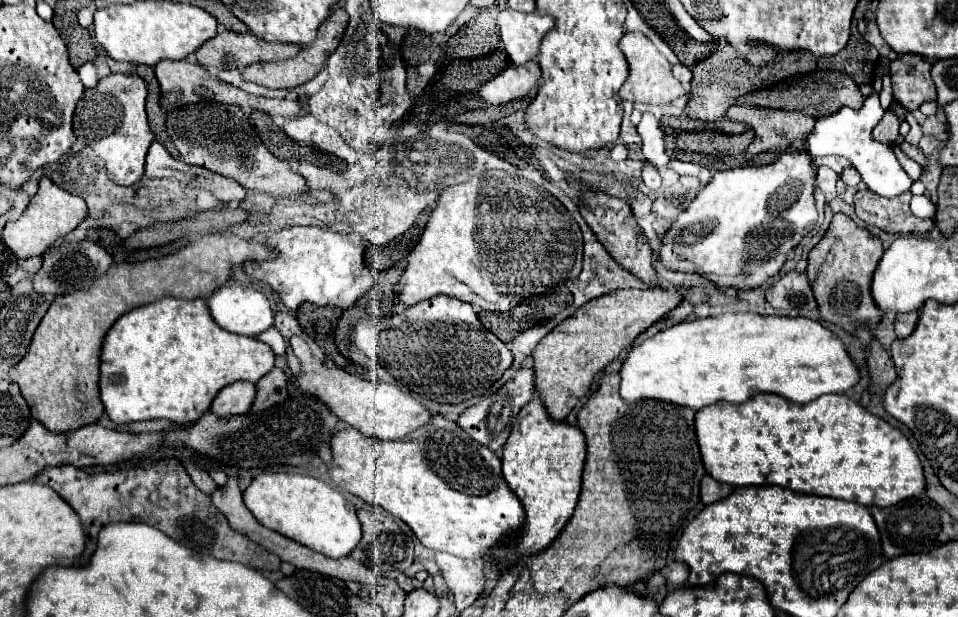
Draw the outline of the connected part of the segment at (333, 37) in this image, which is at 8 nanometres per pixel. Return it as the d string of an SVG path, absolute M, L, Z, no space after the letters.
M336 9L328 15L328 19L320 25L318 29L318 35L316 39L302 47L302 51L292 57L292 59L286 59L286 61L276 61L276 63L256 63L256 65L248 65L242 69L242 77L246 81L252 81L252 83L258 83L262 87L268 87L268 89L282 89L282 87L296 87L296 85L302 85L306 81L310 81L326 63L328 55L340 45L340 39L346 31L346 25L348 25L348 13L344 9Z

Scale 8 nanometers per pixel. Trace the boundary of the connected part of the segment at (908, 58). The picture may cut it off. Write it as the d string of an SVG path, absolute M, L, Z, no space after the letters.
M902 53L890 63L894 99L908 111L916 111L926 101L936 101L930 67L926 57L916 53Z

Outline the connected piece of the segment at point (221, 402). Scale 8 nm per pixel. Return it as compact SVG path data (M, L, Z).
M236 381L226 385L212 403L212 413L220 417L232 417L232 415L246 415L254 403L256 397L256 385L250 381Z

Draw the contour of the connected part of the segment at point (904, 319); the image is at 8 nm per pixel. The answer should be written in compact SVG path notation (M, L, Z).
M910 311L910 313L900 313L896 315L896 321L894 321L894 331L900 339L908 337L912 333L912 329L916 327L916 321L918 321L918 311Z

